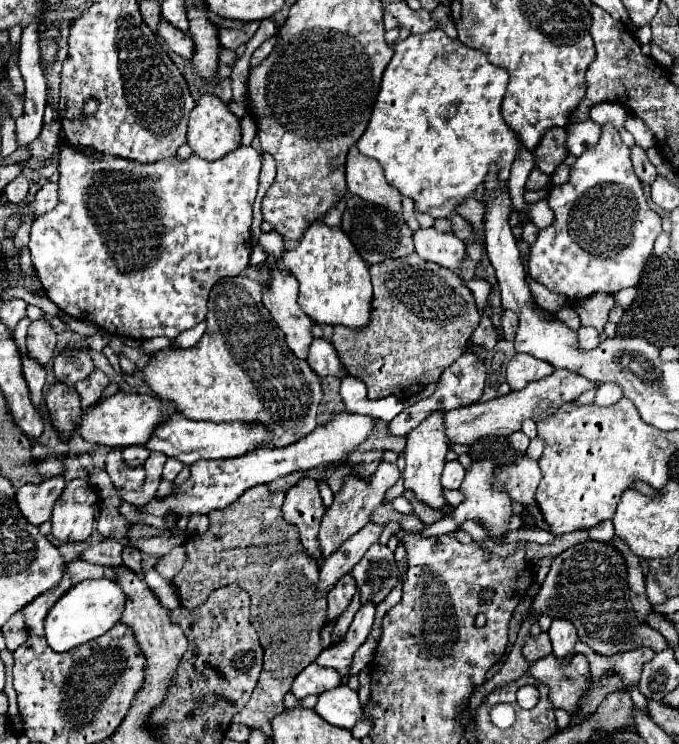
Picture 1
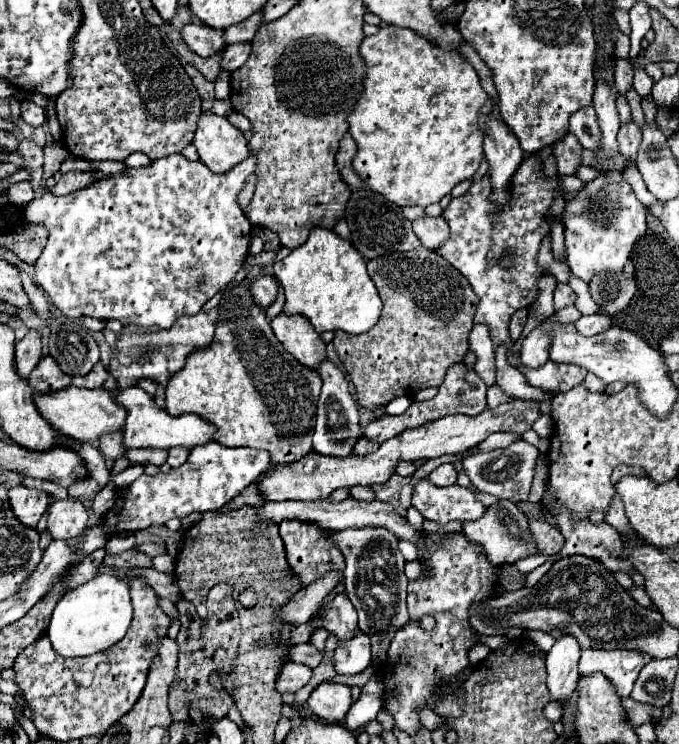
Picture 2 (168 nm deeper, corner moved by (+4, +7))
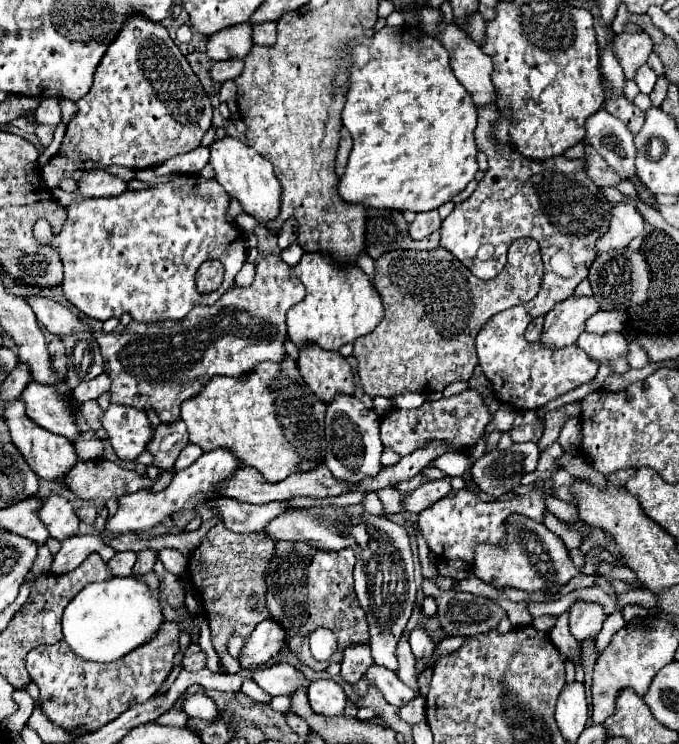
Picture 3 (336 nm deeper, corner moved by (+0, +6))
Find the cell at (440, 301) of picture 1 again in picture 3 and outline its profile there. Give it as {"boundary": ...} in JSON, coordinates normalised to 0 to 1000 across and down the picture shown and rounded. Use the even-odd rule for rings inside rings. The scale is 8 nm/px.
{"boundary":[[[761,321],[750,332],[747,356],[741,364],[720,378],[700,372],[670,343],[658,340],[652,332],[635,337],[576,337],[552,351],[552,386],[561,397],[567,423],[564,431],[541,453],[529,453],[520,464],[520,480],[529,488],[529,509],[543,534],[579,534],[591,526],[638,528],[652,526],[667,512],[691,512],[697,496],[703,493],[700,477],[700,448],[694,442],[711,440],[726,423],[776,407],[794,394],[800,378],[800,351],[794,329],[788,321]]]}

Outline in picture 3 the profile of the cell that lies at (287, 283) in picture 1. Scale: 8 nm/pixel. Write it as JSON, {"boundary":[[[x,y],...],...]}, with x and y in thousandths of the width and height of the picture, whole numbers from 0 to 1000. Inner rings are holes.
{"boundary":[[[464,464],[440,469],[440,499],[467,536],[487,542],[499,528],[520,531],[520,499],[496,472],[476,472]]]}

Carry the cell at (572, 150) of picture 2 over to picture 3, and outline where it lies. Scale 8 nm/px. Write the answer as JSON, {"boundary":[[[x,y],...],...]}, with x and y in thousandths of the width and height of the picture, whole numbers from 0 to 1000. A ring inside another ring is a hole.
{"boundary":[[[865,195],[865,235],[882,251],[906,251],[918,243],[912,241],[912,235],[906,235],[906,230],[900,230],[900,224],[894,224],[888,211],[882,211],[882,206],[867,195]]]}

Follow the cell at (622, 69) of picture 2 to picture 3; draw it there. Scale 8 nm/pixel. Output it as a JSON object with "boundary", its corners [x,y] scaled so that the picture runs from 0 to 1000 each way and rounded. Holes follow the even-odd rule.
{"boundary":[[[915,44],[906,50],[906,71],[912,74],[912,82],[915,82],[915,90],[918,90],[918,97],[922,106],[932,106],[935,98],[944,87],[953,85],[956,74],[959,74],[959,52],[950,47],[950,44]]]}

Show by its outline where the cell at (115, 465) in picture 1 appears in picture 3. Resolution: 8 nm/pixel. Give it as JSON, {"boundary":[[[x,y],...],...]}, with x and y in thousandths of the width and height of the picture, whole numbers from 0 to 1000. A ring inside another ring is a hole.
{"boundary":[[[128,539],[128,542],[122,542],[122,544],[119,544],[119,555],[122,555],[125,566],[131,569],[131,574],[140,577],[140,582],[143,582],[149,590],[158,590],[158,582],[155,582],[155,577],[152,577],[149,569],[146,569],[146,560],[149,560],[152,550],[143,544],[143,539]]]}

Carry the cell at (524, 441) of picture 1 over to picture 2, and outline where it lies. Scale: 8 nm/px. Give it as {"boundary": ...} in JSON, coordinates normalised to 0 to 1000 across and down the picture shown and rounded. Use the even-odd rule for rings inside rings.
{"boundary":[[[729,581],[729,583],[723,583],[717,591],[711,591],[708,597],[703,597],[700,602],[688,605],[688,610],[694,613],[694,610],[705,610],[705,608],[723,608],[723,605],[729,605],[729,602],[744,602],[744,599],[756,597],[758,591],[764,591],[764,589],[767,589],[767,586],[753,583],[753,581]]]}

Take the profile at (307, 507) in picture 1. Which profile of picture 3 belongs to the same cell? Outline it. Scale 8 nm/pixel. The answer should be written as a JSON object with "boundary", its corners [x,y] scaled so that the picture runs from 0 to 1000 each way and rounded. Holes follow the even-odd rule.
{"boundary":[[[408,727],[405,743],[390,767],[393,784],[393,819],[399,832],[405,832],[420,845],[423,870],[434,878],[434,883],[458,897],[461,902],[476,902],[485,891],[470,891],[461,886],[455,870],[443,870],[437,864],[426,864],[432,856],[455,856],[464,845],[482,843],[499,859],[499,875],[490,886],[496,891],[505,888],[505,870],[511,864],[541,864],[543,867],[543,843],[538,821],[529,816],[520,794],[520,762],[523,743],[517,738],[502,741],[470,741],[452,735],[452,730],[440,727]]]}

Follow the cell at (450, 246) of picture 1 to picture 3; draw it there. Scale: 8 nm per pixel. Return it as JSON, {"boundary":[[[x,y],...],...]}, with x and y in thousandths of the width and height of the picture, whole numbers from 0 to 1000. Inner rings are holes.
{"boundary":[[[644,284],[614,286],[614,294],[608,300],[602,300],[602,316],[605,316],[605,321],[620,324],[629,316],[635,316],[638,310],[644,310],[647,305],[649,305],[649,300],[647,300],[647,286]]]}

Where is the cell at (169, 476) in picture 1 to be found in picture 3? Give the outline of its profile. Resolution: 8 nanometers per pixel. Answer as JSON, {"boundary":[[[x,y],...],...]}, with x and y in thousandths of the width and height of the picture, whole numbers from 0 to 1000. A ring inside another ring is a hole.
{"boundary":[[[275,598],[270,606],[267,606],[267,612],[261,614],[261,622],[258,622],[258,633],[267,633],[267,630],[275,630],[281,622],[287,622],[287,617],[293,617],[293,612],[296,612],[299,606],[293,603],[293,601],[287,601],[287,598]]]}

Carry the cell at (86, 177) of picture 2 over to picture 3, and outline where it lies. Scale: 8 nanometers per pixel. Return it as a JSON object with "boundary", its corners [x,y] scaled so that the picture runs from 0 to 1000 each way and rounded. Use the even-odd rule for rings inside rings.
{"boundary":[[[125,230],[116,243],[119,265],[169,265],[187,257],[187,246],[158,230]]]}

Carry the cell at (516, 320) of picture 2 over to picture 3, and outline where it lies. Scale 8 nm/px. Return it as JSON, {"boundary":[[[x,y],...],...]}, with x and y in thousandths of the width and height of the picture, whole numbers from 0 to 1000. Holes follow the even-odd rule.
{"boundary":[[[791,426],[791,429],[785,429],[785,431],[779,434],[776,448],[773,448],[773,456],[776,456],[776,458],[794,458],[797,445],[800,445],[800,426]]]}

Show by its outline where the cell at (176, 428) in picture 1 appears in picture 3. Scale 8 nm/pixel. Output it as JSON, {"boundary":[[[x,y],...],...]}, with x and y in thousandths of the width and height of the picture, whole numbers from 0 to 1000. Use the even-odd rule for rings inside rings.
{"boundary":[[[161,544],[161,550],[152,555],[152,563],[146,566],[158,579],[163,601],[181,620],[196,620],[225,590],[222,569],[214,552],[205,550],[184,544]]]}

